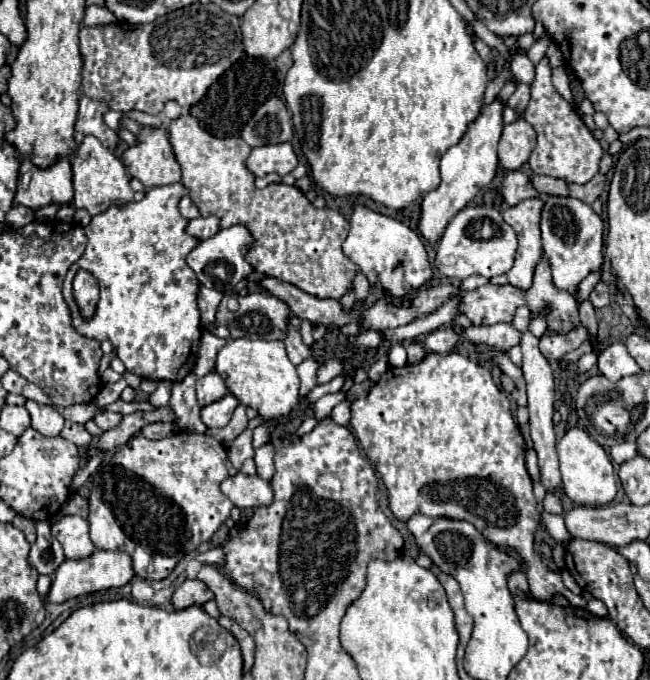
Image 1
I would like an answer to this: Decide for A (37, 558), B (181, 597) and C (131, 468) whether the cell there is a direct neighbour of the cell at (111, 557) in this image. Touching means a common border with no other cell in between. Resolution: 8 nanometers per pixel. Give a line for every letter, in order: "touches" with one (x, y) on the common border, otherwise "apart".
A: touches (58, 566)
B: apart
C: touches (121, 550)

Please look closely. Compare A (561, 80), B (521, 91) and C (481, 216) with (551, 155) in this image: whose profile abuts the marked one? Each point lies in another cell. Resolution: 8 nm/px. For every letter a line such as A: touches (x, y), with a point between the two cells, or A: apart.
A: touches (557, 90)
B: touches (528, 102)
C: apart

